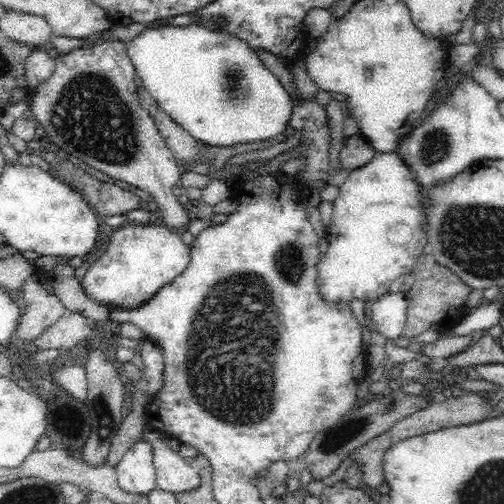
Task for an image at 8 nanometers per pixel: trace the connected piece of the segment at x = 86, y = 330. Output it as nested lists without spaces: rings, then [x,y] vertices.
[[[68,312],[58,322],[47,328],[38,338],[35,338],[37,350],[71,350],[79,342],[86,340],[93,330],[88,325],[86,317]]]

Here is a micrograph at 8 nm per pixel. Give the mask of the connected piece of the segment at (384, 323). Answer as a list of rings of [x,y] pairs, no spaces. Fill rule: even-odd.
[[[388,292],[372,303],[372,322],[384,338],[398,339],[404,330],[407,316],[405,293]]]

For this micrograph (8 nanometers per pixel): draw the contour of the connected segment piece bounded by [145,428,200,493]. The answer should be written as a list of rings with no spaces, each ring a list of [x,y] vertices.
[[[156,428],[146,429],[146,440],[153,446],[155,484],[173,493],[194,490],[200,484],[198,471],[188,461],[183,461],[178,450],[164,442],[164,437],[156,432]]]

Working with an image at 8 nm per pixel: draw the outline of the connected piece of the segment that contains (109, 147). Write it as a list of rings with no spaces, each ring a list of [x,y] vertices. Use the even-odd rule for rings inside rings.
[[[106,38],[96,46],[60,55],[55,60],[52,77],[37,87],[37,94],[32,99],[29,110],[36,115],[37,123],[42,125],[56,146],[72,154],[72,158],[80,158],[82,162],[86,162],[86,166],[92,166],[112,178],[148,191],[162,210],[166,225],[170,228],[183,227],[189,224],[189,217],[172,190],[174,186],[181,185],[182,168],[165,144],[153,118],[141,108],[139,87],[134,80],[135,68],[128,58],[127,48],[126,43],[121,40]]]

